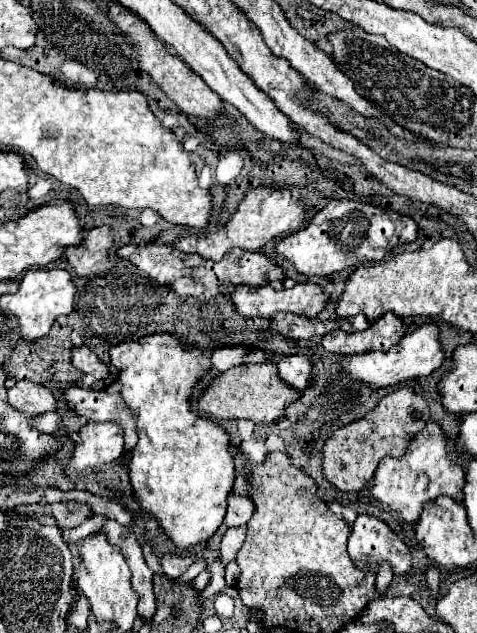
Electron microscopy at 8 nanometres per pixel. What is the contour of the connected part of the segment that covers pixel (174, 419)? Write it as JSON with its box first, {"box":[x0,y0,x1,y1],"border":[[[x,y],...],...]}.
{"box":[111,333,235,551],"border":[[[155,333],[141,341],[127,341],[111,347],[111,365],[117,367],[121,397],[129,409],[137,411],[139,443],[131,451],[129,483],[139,505],[163,527],[165,535],[179,551],[187,551],[205,543],[223,523],[227,509],[227,495],[233,487],[235,467],[229,455],[229,435],[213,421],[197,417],[189,409],[189,395],[197,379],[211,367],[211,349],[187,347],[171,333]]]}

